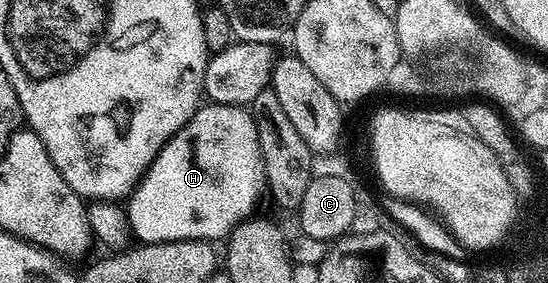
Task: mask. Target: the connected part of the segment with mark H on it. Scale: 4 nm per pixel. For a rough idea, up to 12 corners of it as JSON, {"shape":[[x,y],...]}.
{"shape":[[203,103],[125,206],[131,234],[225,238],[267,192],[254,114]]}

